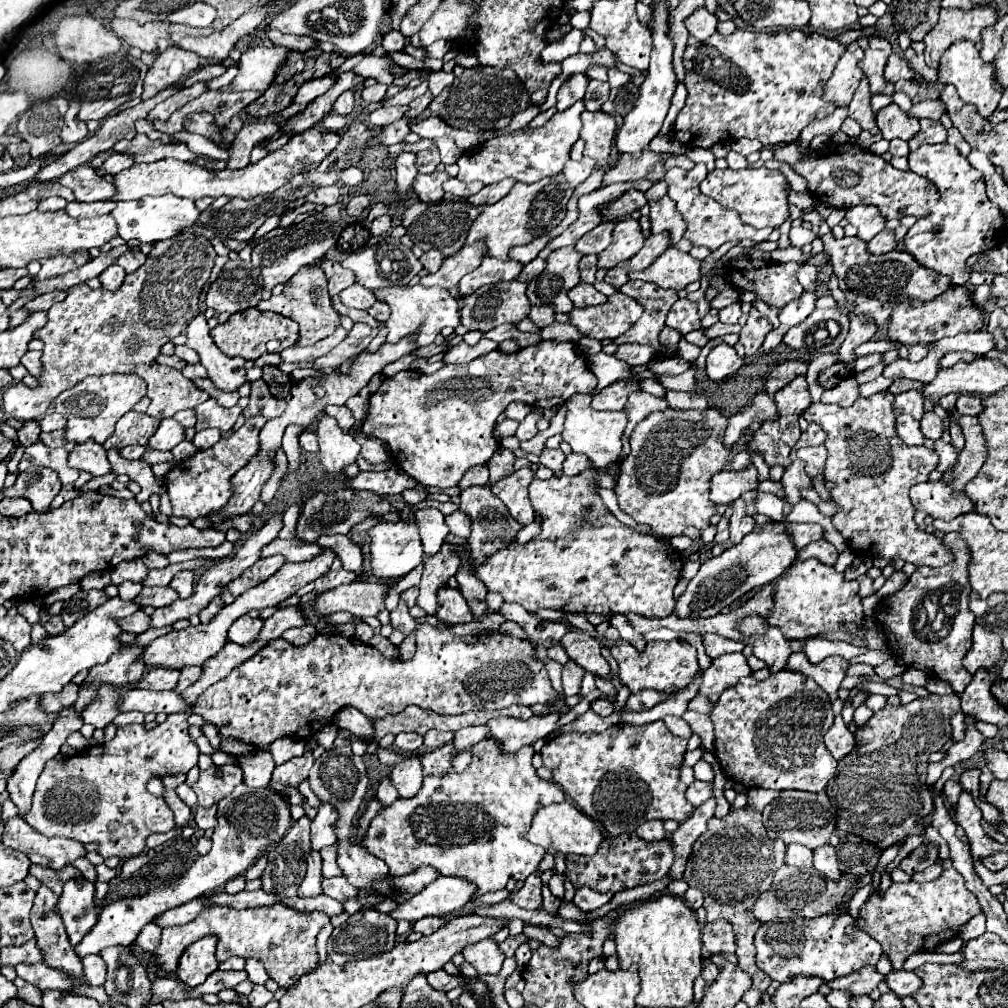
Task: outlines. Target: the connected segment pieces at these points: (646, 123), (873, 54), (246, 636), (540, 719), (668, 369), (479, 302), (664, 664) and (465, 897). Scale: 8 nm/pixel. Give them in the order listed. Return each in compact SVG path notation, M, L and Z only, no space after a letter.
M662 2L660 6L656 6L654 14L652 14L652 20L650 20L650 26L652 26L652 38L654 38L654 48L652 48L652 60L650 60L650 68L648 68L648 78L642 82L640 86L640 96L636 100L636 106L634 110L624 118L624 124L622 128L618 130L616 138L614 138L614 144L618 148L618 152L626 152L630 156L640 156L642 150L648 146L648 142L658 134L666 114L668 114L668 108L670 108L670 100L672 100L672 94L676 90L676 74L672 70L672 50L674 50L674 44L666 38L666 32L668 32L668 12L666 12L666 4Z
M876 36L868 38L868 48L864 50L864 60L862 60L860 68L864 70L872 92L882 92L882 94L894 92L892 84L886 84L884 74L882 74L884 64L890 54L892 54L892 48L884 38L876 38Z
M242 616L238 618L230 630L228 630L228 638L236 644L250 644L254 640L258 640L258 634L260 634L260 628L262 628L262 620L260 618L250 618L250 616Z
M546 714L534 716L530 720L518 718L492 718L486 726L490 728L492 740L496 740L502 752L516 752L522 746L534 744L536 740L548 736L556 728L556 720L560 714Z
M669 357L662 360L651 361L648 369L655 374L678 375L685 372L691 364L680 357Z
M518 278L514 280L504 280L496 284L486 284L478 288L476 292L464 296L462 300L462 326L468 330L478 330L478 332L488 332L500 324L516 324L520 322L528 312L530 312L530 302L526 298L526 282L520 282Z
M652 640L646 642L646 648L642 652L638 652L630 642L618 642L610 648L610 652L618 662L620 680L630 688L630 692L638 692L642 688L672 692L690 684L690 678L698 672L696 648L684 640L670 640L670 642Z
M438 876L432 884L428 884L420 894L398 904L396 910L390 912L394 920L416 922L424 916L440 916L460 910L468 900L472 900L476 888L466 880L458 880L454 876Z

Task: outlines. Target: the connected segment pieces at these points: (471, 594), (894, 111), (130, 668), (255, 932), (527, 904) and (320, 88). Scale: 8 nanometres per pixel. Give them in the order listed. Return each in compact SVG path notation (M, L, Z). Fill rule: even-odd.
M464 562L464 564L458 568L456 580L458 580L458 584L460 584L460 592L462 592L462 596L464 596L466 600L472 600L472 598L474 598L474 600L484 602L488 590L486 590L486 586L474 576L472 570L474 570L474 568L472 568L472 564L468 564L468 562Z
M896 104L882 108L876 116L876 122L882 132L882 138L886 138L886 140L894 140L894 138L910 140L920 128L918 118L908 116L908 112L900 110L900 106L896 106Z
M142 646L138 648L120 648L108 662L96 664L90 668L86 680L80 684L78 700L74 702L74 710L78 710L78 716L86 710L86 704L90 704L92 698L98 696L98 686L110 684L110 686L124 686L130 688L138 684L138 680L144 676L146 666L136 662L136 658L142 654Z
M272 904L272 906L258 906L258 908L226 908L226 906L210 906L202 914L198 914L192 922L164 928L162 942L156 948L156 958L162 970L174 972L178 966L178 958L186 950L188 944L196 942L206 934L216 934L220 938L216 946L218 962L224 962L230 956L242 958L258 958L264 962L266 972L272 980L280 986L292 986L302 974L312 972L318 966L318 952L316 952L316 936L318 932L330 922L328 914L324 912L298 912L290 906Z
M534 872L526 878L526 884L516 890L516 894L512 894L512 902L520 908L526 908L526 910L536 910L540 904L542 904L542 882L540 882L540 872Z
M324 76L324 78L314 78L314 80L306 82L306 84L298 90L298 94L294 96L292 102L294 102L294 104L308 104L308 102L312 102L316 96L322 96L332 84L334 84L334 80L328 78L328 76Z

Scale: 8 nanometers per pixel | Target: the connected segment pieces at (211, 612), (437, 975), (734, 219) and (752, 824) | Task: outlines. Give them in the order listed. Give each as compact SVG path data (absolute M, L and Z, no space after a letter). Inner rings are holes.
M216 596L216 598L202 610L202 614L198 614L198 616L200 616L200 622L210 622L222 608L224 608L224 602L220 600L220 596Z
M446 970L430 972L430 974L428 974L428 982L430 982L430 986L432 986L432 988L442 990L442 992L448 992L448 990L452 990L452 988L460 986L460 980L458 980L456 976L448 974Z
M696 164L692 170L682 170L682 168L672 168L666 172L664 180L668 184L668 196L676 202L676 210L682 214L684 222L686 222L686 232L684 238L690 240L694 246L708 246L712 250L720 248L724 242L732 242L732 240L766 240L772 232L772 228L762 228L762 230L754 230L750 226L746 226L738 212L734 210L726 210L722 208L716 200L708 198L706 194L700 192L700 182L708 176L708 170L704 164Z
M740 808L730 812L726 818L710 818L708 830L694 842L692 854L688 858L684 880L692 888L704 892L704 908L708 920L726 920L734 926L736 934L736 956L738 966L750 974L752 988L766 992L770 986L770 976L766 976L754 962L754 934L760 928L760 920L754 920L750 908L762 892L772 888L772 878L784 864L787 847L782 840L770 840L762 832L762 816L750 808ZM760 826L760 828L758 828Z

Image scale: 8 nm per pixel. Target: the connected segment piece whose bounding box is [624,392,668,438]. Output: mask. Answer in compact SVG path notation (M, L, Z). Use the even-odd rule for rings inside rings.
M632 392L628 396L628 402L626 402L626 416L628 416L628 426L624 430L624 436L630 438L634 428L638 426L638 422L642 422L646 416L650 416L652 412L664 412L668 408L666 400L660 400L648 392Z

